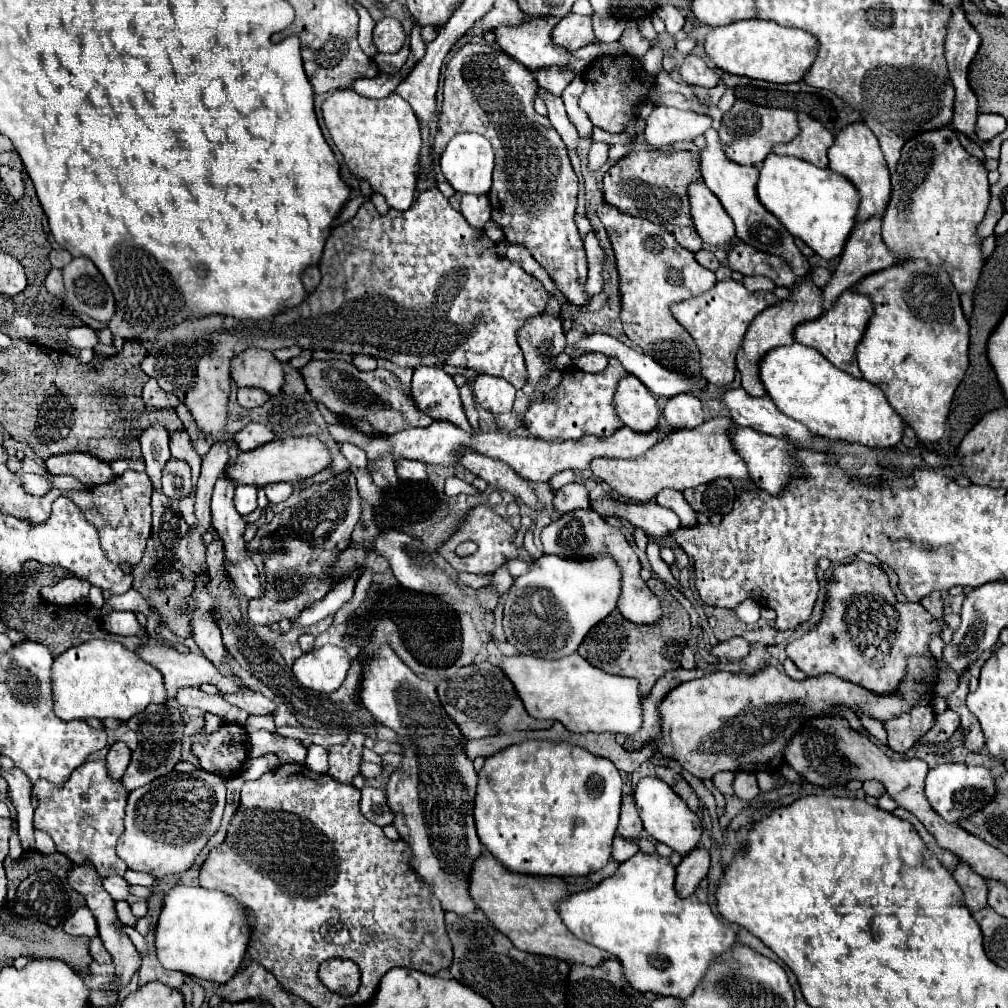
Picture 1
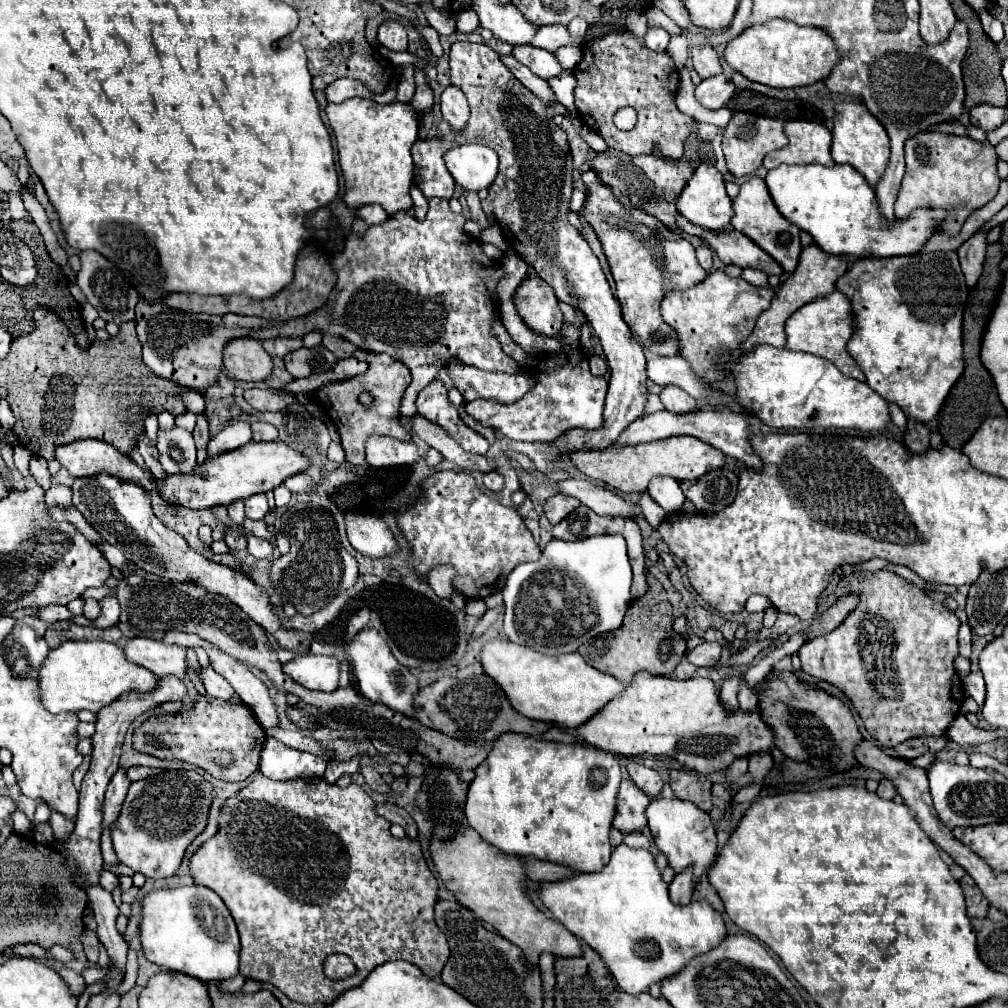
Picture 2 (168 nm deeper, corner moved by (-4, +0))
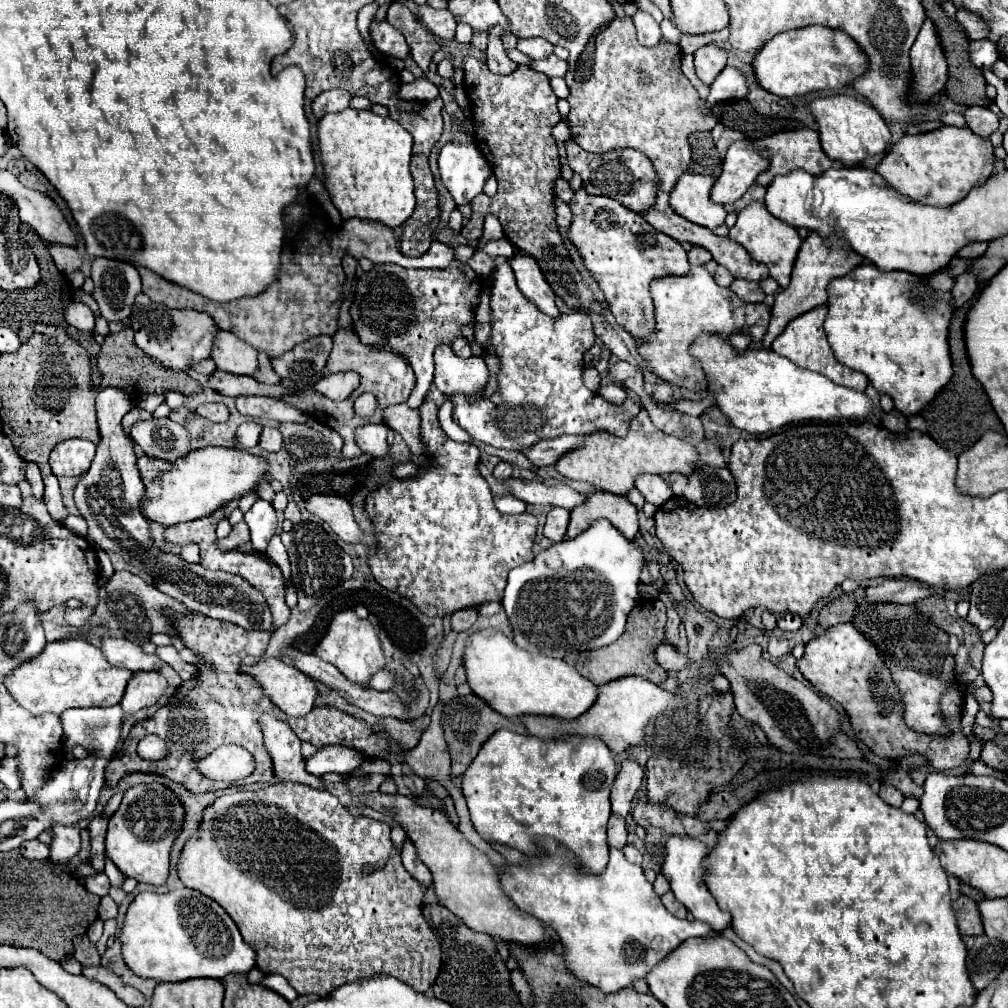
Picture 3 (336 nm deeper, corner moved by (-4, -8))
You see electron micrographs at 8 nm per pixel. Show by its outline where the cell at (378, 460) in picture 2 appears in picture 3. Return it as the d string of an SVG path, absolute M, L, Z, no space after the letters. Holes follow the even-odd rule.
M386 424L358 426L356 432L354 432L356 444L360 446L362 452L368 452L372 458L384 458L384 456L388 456L386 430L390 430Z

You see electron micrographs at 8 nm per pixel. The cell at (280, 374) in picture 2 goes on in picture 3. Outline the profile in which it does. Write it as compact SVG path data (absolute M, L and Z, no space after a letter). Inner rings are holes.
M258 352L258 370L254 372L254 378L262 384L278 384L280 376L276 376L270 358L264 352Z

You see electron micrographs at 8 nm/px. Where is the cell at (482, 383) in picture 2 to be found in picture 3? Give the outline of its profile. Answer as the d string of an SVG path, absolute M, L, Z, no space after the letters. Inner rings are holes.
M438 346L434 352L434 384L442 394L472 394L488 384L488 368L482 356L458 358L450 346Z

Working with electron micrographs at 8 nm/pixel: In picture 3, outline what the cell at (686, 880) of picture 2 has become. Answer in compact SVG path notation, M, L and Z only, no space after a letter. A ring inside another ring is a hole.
M666 892L666 894L662 896L662 904L664 904L666 910L668 910L670 914L674 914L676 918L686 918L686 916L688 916L688 910L674 898L672 892Z

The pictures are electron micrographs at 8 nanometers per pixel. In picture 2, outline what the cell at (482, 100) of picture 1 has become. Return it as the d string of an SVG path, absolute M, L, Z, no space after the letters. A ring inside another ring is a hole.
M454 42L450 50L450 82L468 98L470 120L462 132L454 132L452 126L442 120L434 138L418 140L412 146L416 186L426 198L449 200L454 194L455 181L442 160L444 154L450 148L468 142L482 142L496 150L500 156L500 174L488 188L488 198L482 202L482 208L496 218L510 248L520 258L524 256L524 262L554 288L556 298L586 314L610 364L604 428L600 428L600 432L566 432L556 444L558 448L606 448L628 424L644 416L648 398L646 358L642 346L632 338L632 332L622 318L620 304L610 292L598 258L584 236L568 222L570 194L574 190L572 156L564 130L552 122L552 116L564 114L566 108L562 104L544 104L532 96L532 92L528 92L528 88L524 88L502 64L500 54L488 44Z

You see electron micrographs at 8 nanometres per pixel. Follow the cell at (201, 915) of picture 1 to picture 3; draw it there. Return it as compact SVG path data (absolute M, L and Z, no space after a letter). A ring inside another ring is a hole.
M188 888L170 890L164 894L138 892L126 912L126 918L120 930L120 946L122 946L122 958L126 966L136 976L152 978L156 982L184 982L192 978L218 978L220 980L234 972L246 974L256 966L254 950L244 942L238 926L224 912L224 908L216 904L212 898L196 890L188 890Z

